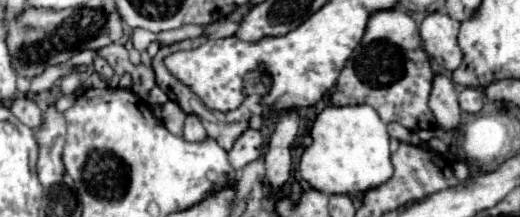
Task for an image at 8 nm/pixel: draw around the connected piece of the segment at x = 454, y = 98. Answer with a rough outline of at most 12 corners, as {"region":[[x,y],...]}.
{"region":[[434,74],[430,110],[442,130],[460,124],[454,82]]}

